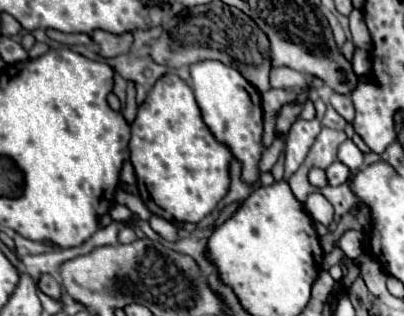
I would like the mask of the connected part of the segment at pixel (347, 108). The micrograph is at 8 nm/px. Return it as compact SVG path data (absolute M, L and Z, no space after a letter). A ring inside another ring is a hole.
M331 93L331 97L329 97L329 103L335 107L335 111L339 113L339 115L343 115L347 121L351 121L353 119L353 101L351 101L351 97L349 95L341 95L341 93Z

